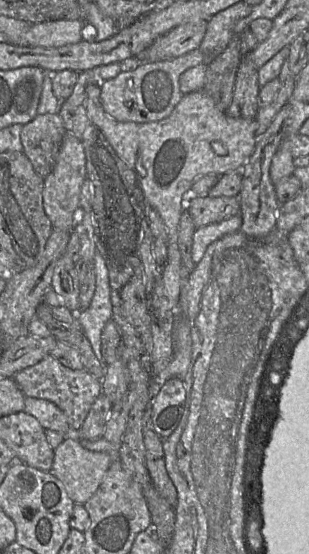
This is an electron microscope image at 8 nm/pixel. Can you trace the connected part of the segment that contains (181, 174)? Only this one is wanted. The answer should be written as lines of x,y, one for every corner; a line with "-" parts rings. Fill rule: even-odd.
101,85
89,87
86,111
92,124
105,135
117,155
131,168
141,184
146,202
160,215
167,229
167,260
161,268
165,295
171,308
177,308
181,289
182,257
178,247
178,229
182,211
193,183
202,175
221,176
232,171
241,171
255,149
256,119
235,118
218,108
213,98
204,89
184,94
172,112
160,121
137,123
119,121
107,114
101,103

